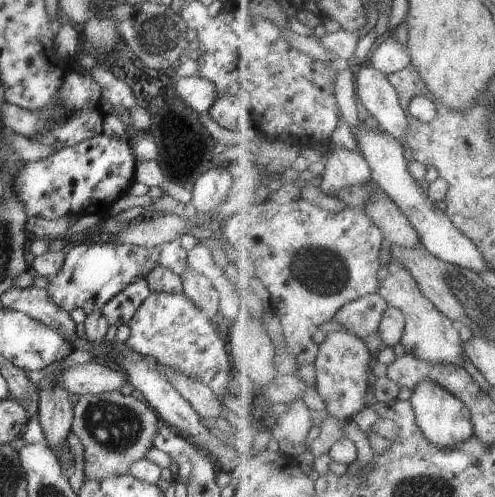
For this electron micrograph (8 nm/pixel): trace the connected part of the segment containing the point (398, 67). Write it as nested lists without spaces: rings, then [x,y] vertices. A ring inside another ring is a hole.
[[[394,36],[386,39],[373,54],[371,64],[388,76],[408,68],[413,63],[410,49]]]

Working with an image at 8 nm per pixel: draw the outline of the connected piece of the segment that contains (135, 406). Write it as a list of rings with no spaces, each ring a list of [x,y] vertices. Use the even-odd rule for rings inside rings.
[[[112,391],[79,395],[73,407],[71,432],[80,438],[84,446],[86,479],[100,480],[128,473],[133,462],[145,458],[161,425],[158,415],[137,394],[126,396],[120,391]]]

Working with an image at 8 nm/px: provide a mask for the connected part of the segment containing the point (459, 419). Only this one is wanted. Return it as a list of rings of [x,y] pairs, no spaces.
[[[428,379],[416,387],[410,399],[415,406],[422,430],[438,446],[452,448],[476,436],[477,428],[473,421],[472,409],[463,398],[448,390],[448,387]]]

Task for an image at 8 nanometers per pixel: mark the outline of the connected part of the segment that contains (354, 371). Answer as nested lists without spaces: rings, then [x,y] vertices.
[[[348,330],[329,333],[320,345],[318,355],[316,387],[322,396],[322,401],[326,403],[326,413],[350,422],[356,414],[364,412],[373,403],[372,368],[376,356],[362,337]]]

